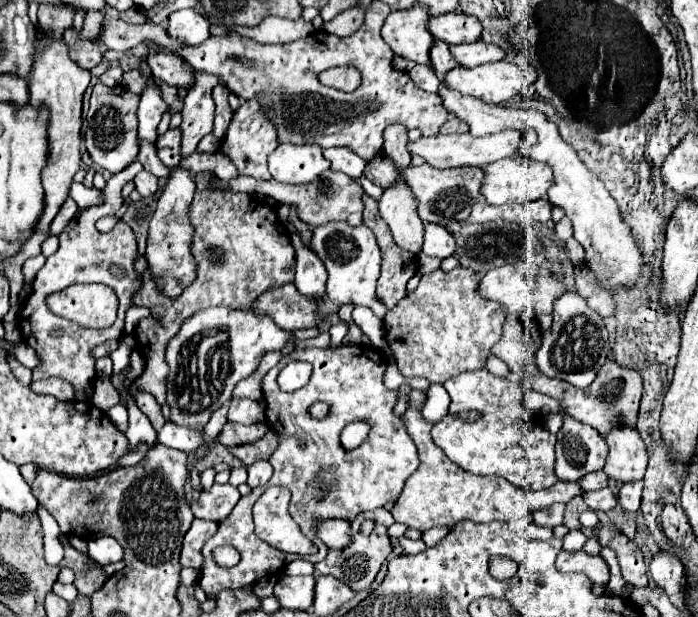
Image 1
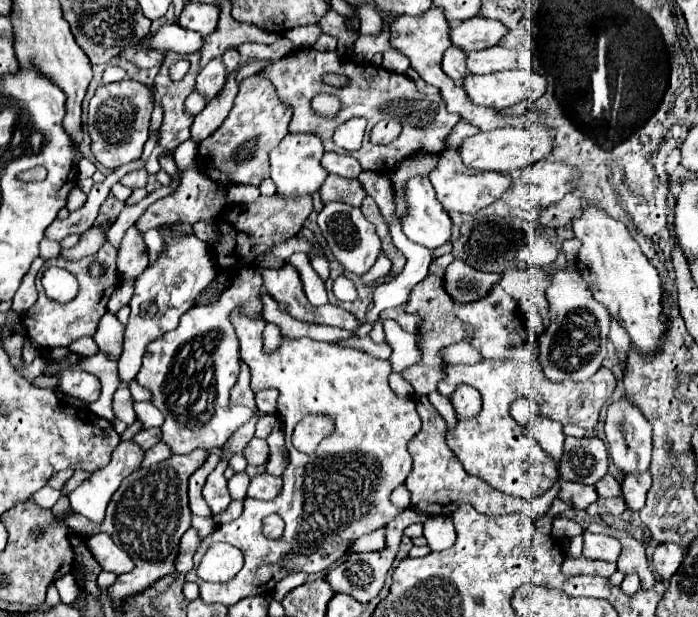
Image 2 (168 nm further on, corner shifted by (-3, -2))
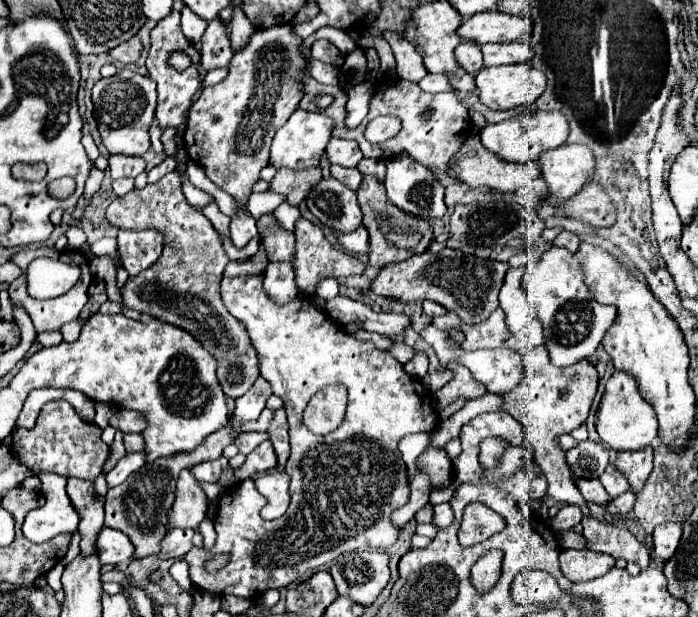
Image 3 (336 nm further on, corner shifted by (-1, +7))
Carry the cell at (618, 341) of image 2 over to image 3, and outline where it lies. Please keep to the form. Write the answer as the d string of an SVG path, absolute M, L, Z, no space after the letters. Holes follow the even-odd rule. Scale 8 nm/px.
M614 371L606 381L606 391L598 405L596 431L600 439L614 451L636 451L648 447L658 433L658 419L654 409L638 393L638 383L624 371Z

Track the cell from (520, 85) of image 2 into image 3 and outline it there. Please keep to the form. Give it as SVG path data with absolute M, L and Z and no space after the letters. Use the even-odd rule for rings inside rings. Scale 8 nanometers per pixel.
M530 63L518 65L500 65L500 67L482 67L476 75L476 91L480 101L490 109L516 109L520 105L532 105L546 89L546 77L540 69L534 69Z

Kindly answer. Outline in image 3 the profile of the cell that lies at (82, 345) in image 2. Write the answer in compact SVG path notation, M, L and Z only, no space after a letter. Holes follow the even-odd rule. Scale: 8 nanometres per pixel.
M46 331L40 333L36 339L42 347L51 347L62 342L63 337L60 331Z

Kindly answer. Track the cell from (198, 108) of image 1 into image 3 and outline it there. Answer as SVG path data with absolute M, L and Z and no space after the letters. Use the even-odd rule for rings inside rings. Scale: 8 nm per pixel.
M216 17L214 21L208 23L208 29L202 35L202 65L204 69L226 67L232 55L234 51L232 51L228 27L220 17Z

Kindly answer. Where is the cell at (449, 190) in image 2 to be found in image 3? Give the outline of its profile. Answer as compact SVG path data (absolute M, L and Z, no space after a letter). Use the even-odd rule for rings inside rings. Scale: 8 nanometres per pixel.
M470 135L464 141L462 151L458 153L458 157L452 161L450 167L450 175L460 179L462 183L466 183L468 187L490 187L494 191L516 191L518 187L526 185L532 179L540 177L540 169L538 163L510 163L510 161L502 161L500 157L494 157L494 153L490 153L482 143L478 135Z

